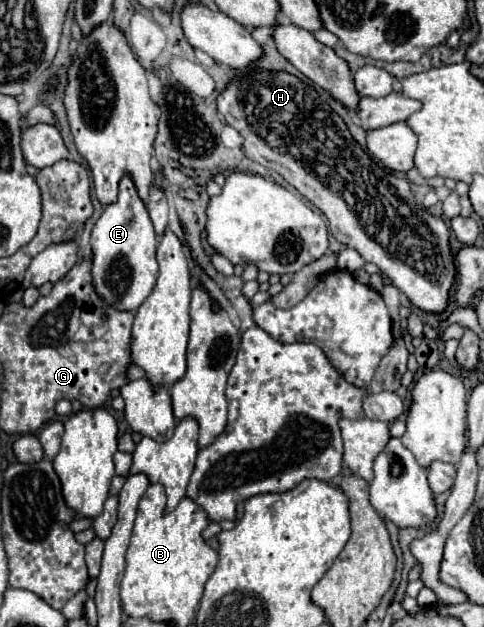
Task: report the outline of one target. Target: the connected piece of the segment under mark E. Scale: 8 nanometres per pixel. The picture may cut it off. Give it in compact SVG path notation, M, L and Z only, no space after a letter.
M127 175L121 179L117 203L107 205L97 219L91 231L91 247L91 275L97 295L117 311L137 311L137 307L151 295L157 281L157 237L145 203L139 199L133 181Z

